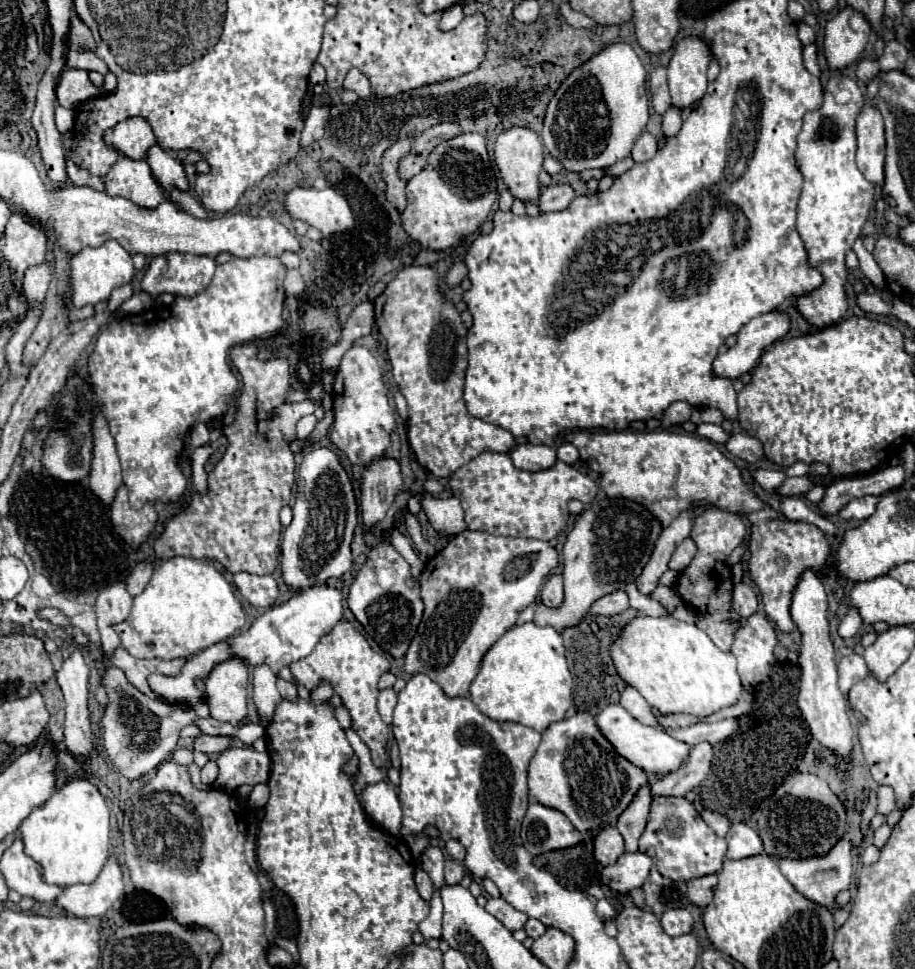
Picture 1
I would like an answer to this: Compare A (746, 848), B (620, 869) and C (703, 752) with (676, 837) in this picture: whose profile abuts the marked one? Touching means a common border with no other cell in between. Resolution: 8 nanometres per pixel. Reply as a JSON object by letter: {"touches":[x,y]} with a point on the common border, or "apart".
{"A":{"touches":[726,848]},"B":{"touches":[648,854]},"C":{"touches":[671,796]}}

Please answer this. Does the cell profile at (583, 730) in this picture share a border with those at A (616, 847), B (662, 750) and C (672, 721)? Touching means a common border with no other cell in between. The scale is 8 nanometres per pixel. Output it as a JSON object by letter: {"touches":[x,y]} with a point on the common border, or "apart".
{"A":{"touches":[603,826]},"B":{"touches":[617,750]},"C":"apart"}

